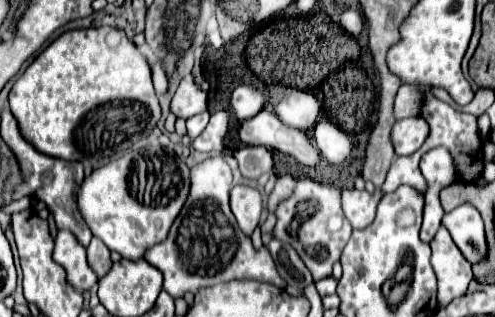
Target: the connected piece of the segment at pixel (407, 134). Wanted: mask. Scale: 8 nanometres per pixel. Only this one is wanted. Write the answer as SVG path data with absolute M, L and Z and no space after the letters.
M408 117L394 123L390 133L390 141L394 145L394 153L398 157L410 155L422 147L424 139L428 137L428 125L422 117Z

